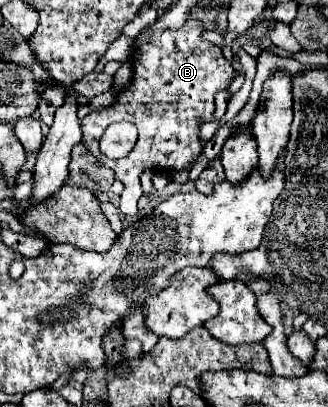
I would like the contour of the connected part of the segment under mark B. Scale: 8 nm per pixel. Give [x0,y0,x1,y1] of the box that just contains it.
[83,17,235,221]

